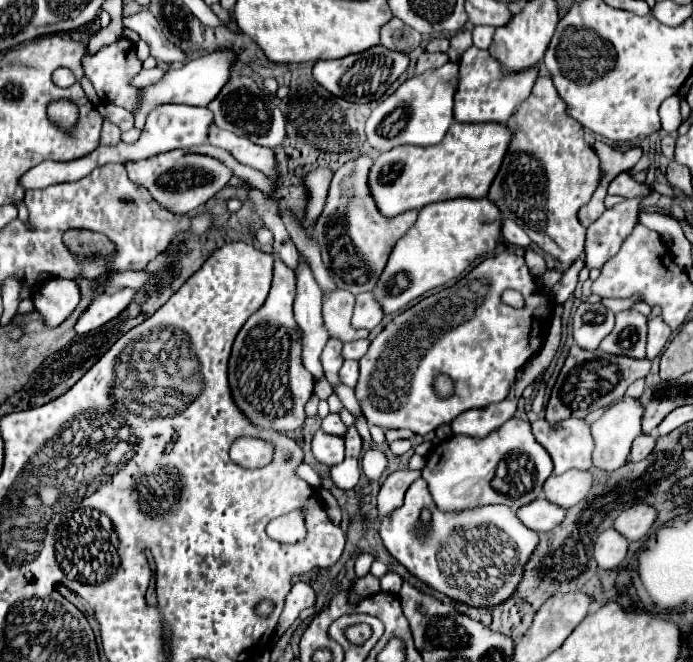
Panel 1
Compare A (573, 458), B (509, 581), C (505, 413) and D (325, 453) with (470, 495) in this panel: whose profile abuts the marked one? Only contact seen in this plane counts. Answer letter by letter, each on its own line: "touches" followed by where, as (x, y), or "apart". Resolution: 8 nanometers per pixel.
A: touches (542, 447)
B: touches (462, 510)
C: touches (486, 434)
D: apart

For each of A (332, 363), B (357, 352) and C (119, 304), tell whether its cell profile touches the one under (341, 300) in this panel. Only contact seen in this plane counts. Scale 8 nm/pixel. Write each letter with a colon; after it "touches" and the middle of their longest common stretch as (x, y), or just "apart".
A: touches (337, 338)
B: touches (355, 339)
C: apart

